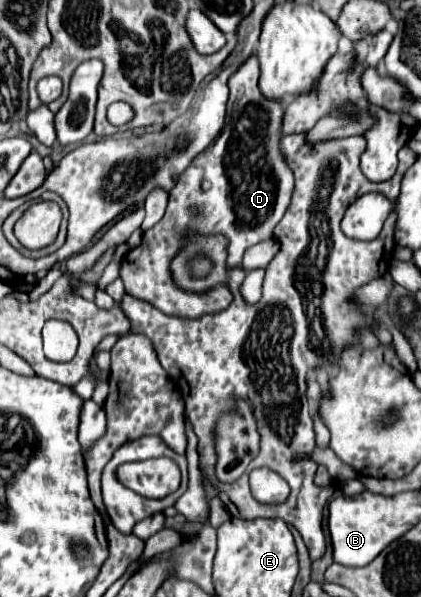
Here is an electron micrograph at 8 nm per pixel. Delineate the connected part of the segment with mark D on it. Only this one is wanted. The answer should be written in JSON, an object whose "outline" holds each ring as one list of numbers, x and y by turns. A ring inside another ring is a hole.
{"outline":[[250,57,238,73,234,73,228,81,230,85,230,99,228,99,228,119,222,129,222,133,200,153,192,159,192,163,186,167,186,171,178,177,174,189,170,191,170,201,164,217,148,231,142,233,142,241,138,247,130,249,120,263,120,279,124,281,126,293,130,297,138,297,140,301,146,301,160,309,166,315,174,317,184,317,184,319,198,319,202,315,212,315,224,311,232,303,232,293,226,283,220,283,204,293,192,293,184,291,182,287,176,285,172,273,170,273,170,263,172,259,184,249,184,237,188,235,222,235,228,239,228,257,226,257,226,267,242,267,242,257,244,251,264,239,272,237,274,227,278,221,284,217,290,197,294,191,294,175,286,163,286,157,280,149,282,141,282,115,284,107,280,101,266,99,258,87,258,77,260,77,260,65,258,57],[196,207,200,213,192,215,190,209]]}

